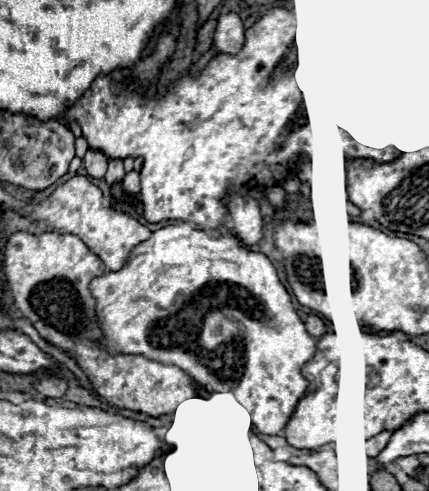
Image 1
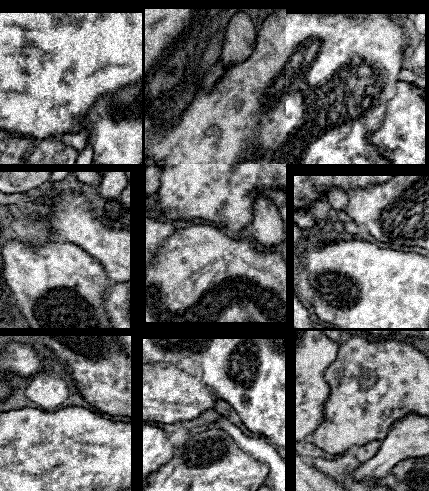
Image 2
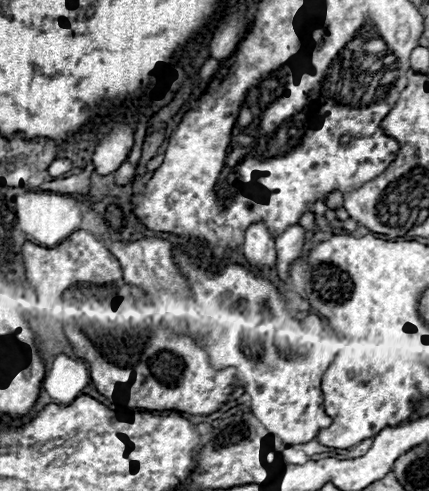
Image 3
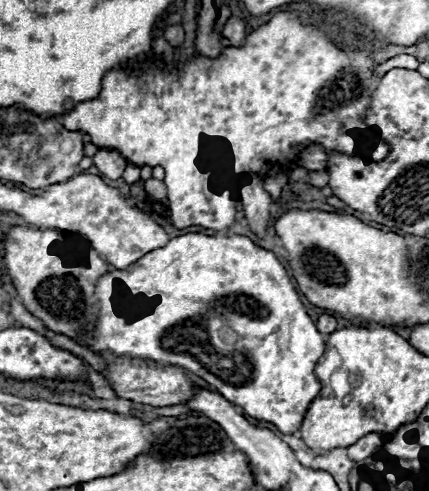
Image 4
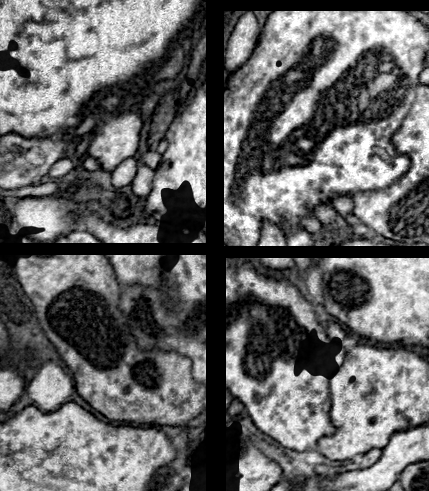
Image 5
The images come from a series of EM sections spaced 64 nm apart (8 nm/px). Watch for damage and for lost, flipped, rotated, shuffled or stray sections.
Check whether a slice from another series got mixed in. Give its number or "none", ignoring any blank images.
none

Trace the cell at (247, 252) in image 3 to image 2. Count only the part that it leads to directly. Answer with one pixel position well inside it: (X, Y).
(269, 229)

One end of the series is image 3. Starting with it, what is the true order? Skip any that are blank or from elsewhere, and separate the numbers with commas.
3, 5, 2, 1, 4

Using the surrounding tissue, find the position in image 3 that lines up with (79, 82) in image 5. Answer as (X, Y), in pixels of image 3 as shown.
(80, 80)

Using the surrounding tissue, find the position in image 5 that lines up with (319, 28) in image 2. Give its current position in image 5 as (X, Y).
(329, 27)

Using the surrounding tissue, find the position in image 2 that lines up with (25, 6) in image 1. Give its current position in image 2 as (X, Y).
(27, 26)

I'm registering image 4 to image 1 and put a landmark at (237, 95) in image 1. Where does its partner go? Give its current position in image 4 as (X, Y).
(246, 94)

